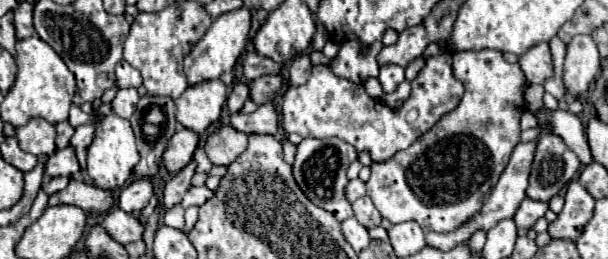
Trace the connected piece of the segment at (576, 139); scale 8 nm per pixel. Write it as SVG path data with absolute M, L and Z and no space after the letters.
M556 110L554 112L542 112L540 114L542 120L552 120L552 132L558 134L572 152L576 152L576 156L580 158L580 162L584 166L588 166L592 162L592 154L588 148L588 140L584 136L584 128L582 122L576 114L570 114L566 110Z

